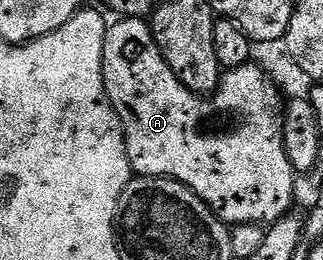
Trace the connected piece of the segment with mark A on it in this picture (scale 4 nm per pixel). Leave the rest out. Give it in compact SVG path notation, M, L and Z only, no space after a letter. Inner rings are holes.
M126 17L117 19L117 22L110 24L105 30L105 42L103 43L103 79L105 80L105 93L109 101L113 104L113 110L119 115L121 126L125 132L125 146L129 162L133 168L134 174L138 177L169 177L172 181L183 183L193 191L196 197L203 199L207 207L213 212L220 221L232 227L235 225L263 225L270 226L273 222L285 216L294 208L293 205L293 180L295 174L291 163L287 159L285 150L285 130L283 128L283 94L277 88L275 83L269 78L260 67L254 63L244 65L238 69L228 70L222 76L217 90L208 95L198 95L192 93L167 67L163 55L153 38L153 30L148 20L140 17Z

